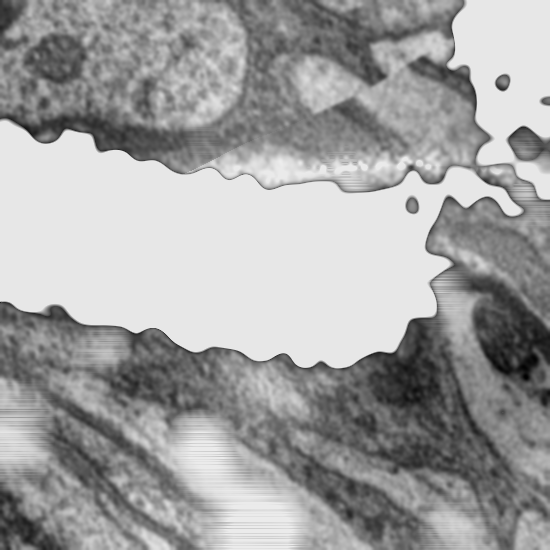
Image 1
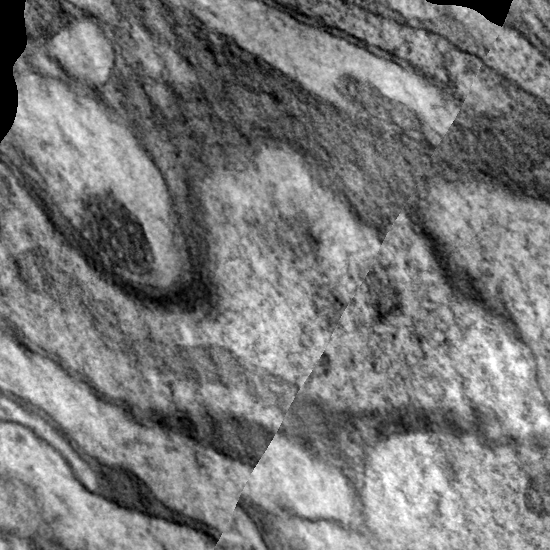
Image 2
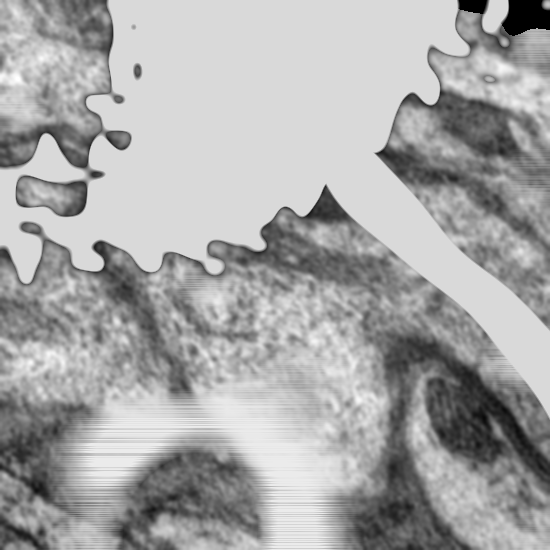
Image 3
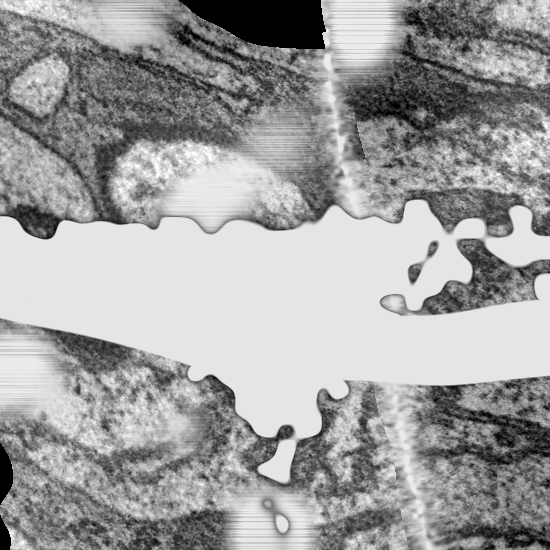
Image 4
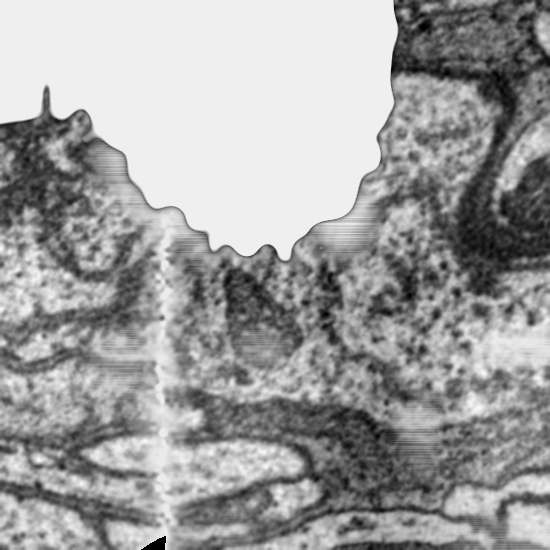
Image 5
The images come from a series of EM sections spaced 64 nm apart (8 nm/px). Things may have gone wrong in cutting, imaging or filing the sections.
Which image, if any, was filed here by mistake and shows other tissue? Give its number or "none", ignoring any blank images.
none

